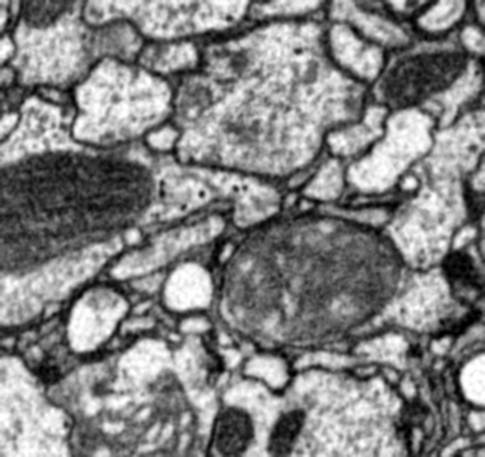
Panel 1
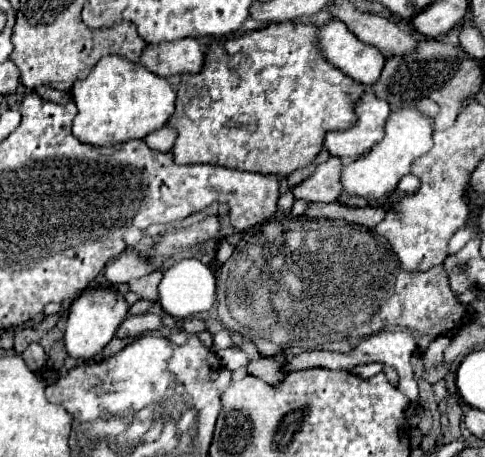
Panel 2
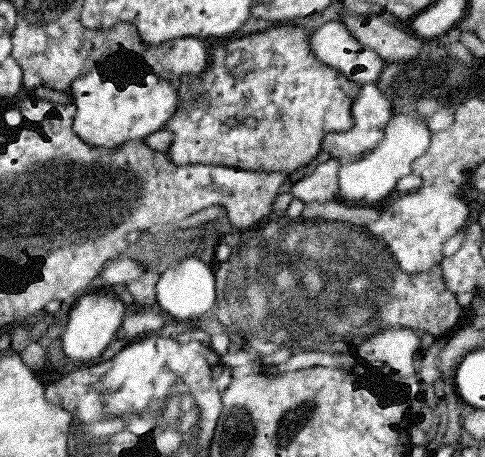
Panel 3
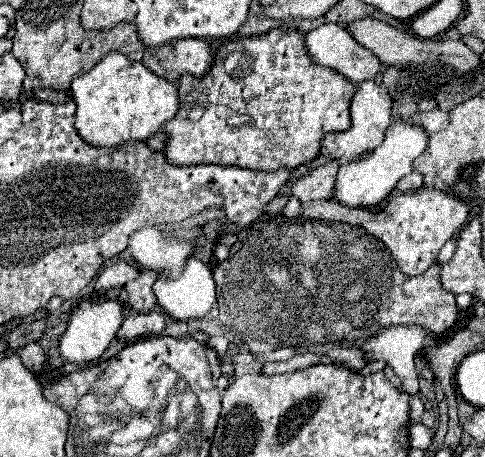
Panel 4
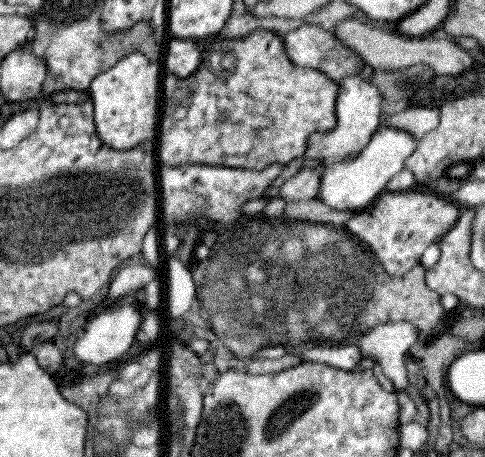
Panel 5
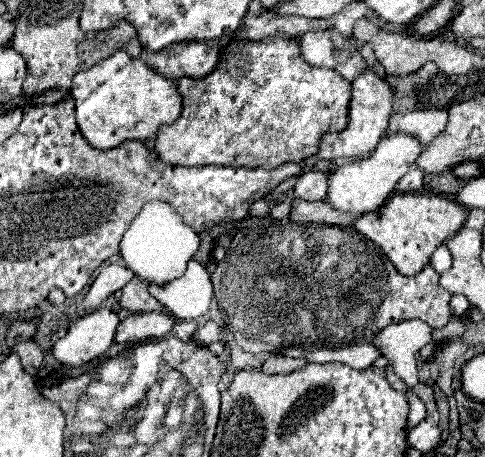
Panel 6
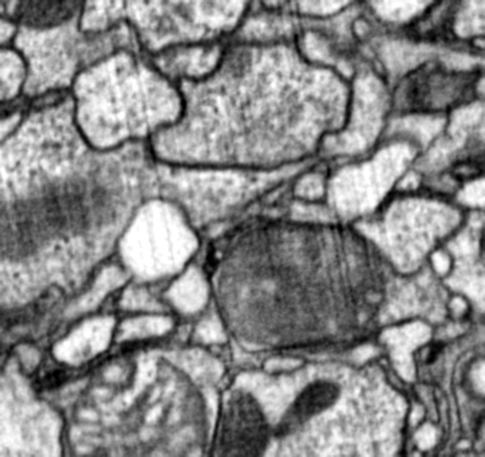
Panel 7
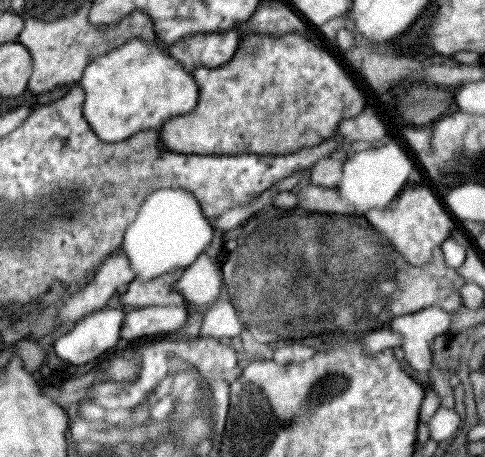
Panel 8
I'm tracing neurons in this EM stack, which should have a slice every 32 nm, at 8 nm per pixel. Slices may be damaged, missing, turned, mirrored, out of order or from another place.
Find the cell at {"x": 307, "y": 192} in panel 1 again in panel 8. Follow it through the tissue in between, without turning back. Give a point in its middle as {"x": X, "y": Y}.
{"x": 327, "y": 174}

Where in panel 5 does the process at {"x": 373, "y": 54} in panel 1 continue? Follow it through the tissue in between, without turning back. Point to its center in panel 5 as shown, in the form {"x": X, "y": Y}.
{"x": 310, "y": 48}

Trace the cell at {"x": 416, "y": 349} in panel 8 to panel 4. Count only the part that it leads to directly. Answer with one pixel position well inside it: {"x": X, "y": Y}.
{"x": 397, "y": 346}

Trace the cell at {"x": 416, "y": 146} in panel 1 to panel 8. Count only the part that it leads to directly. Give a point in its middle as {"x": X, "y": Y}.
{"x": 372, "y": 179}

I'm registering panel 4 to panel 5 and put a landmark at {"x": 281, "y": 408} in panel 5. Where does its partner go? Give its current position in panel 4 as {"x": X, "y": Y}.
{"x": 294, "y": 408}

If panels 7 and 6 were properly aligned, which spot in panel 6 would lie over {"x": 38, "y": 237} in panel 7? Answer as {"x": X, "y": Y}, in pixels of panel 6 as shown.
{"x": 38, "y": 237}

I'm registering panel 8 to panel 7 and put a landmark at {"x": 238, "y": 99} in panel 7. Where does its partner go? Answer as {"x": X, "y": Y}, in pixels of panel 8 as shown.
{"x": 253, "y": 88}

